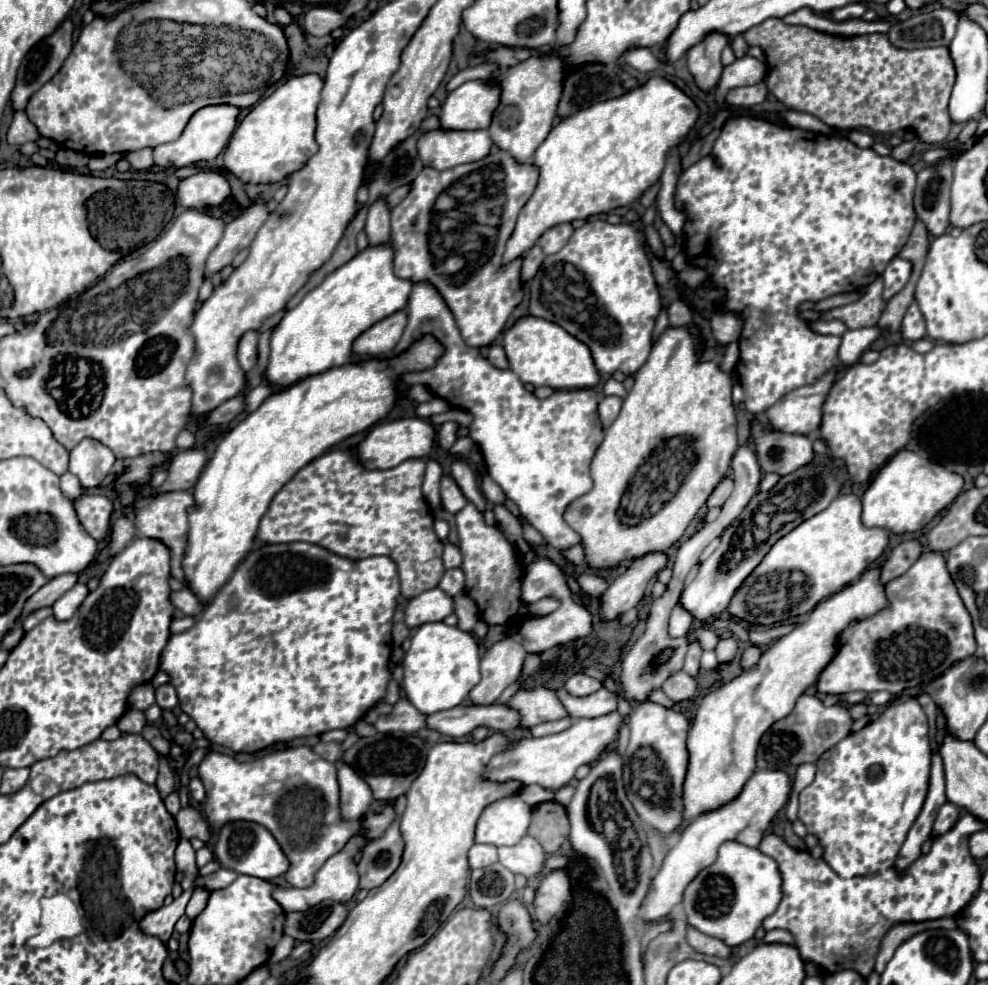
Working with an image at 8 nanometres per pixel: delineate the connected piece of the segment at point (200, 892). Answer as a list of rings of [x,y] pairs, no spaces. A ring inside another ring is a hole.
[[[196,889],[194,895],[192,895],[192,899],[190,899],[190,903],[188,903],[188,907],[186,907],[188,919],[194,921],[204,911],[206,903],[208,903],[208,893],[204,889]]]

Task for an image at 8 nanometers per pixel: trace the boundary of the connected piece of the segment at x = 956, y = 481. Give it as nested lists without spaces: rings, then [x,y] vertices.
[[[902,449],[876,475],[862,497],[862,521],[868,527],[882,527],[892,533],[914,533],[924,529],[962,491],[964,479],[940,463],[922,459],[914,451]]]

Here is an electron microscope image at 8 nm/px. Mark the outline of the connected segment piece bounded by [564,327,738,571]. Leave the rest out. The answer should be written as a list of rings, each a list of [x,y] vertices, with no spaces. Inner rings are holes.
[[[668,327],[652,347],[646,365],[636,373],[636,383],[624,399],[620,415],[604,431],[604,441],[590,463],[594,487],[586,495],[574,499],[564,511],[566,523],[582,539],[580,545],[584,549],[584,561],[590,569],[614,569],[620,561],[632,561],[648,553],[668,551],[680,541],[686,527],[696,517],[700,507],[704,507],[714,487],[728,475],[726,471],[730,467],[732,455],[738,449],[732,381],[716,361],[698,363],[698,359],[698,341],[694,341],[686,329]]]

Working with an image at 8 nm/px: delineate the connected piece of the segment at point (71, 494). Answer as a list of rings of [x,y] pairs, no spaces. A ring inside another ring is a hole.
[[[68,471],[60,477],[60,489],[62,489],[64,497],[66,497],[70,503],[74,503],[76,499],[80,499],[80,497],[86,493],[86,489],[80,485],[78,477],[72,475],[72,473],[68,473]]]

